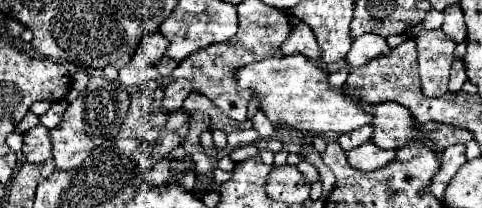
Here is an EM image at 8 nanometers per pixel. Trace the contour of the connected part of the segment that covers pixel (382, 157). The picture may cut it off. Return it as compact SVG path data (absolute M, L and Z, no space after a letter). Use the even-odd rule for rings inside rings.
M365 142L353 150L347 150L345 154L353 168L371 172L371 170L377 170L377 168L383 168L385 164L389 164L389 160L393 160L393 156L395 156L395 150L381 150L373 142Z

